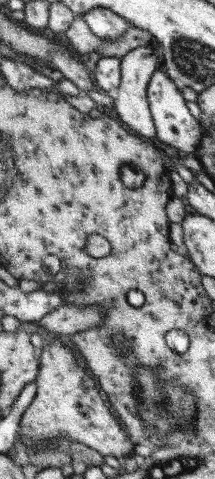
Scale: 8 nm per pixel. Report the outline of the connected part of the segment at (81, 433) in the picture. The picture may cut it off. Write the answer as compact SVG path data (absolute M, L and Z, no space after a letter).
M58 338L43 348L35 383L37 393L23 412L17 438L29 438L29 442L47 444L63 436L70 442L85 444L104 456L115 456L121 462L125 456L137 456L132 451L135 442L106 407L94 379L76 363L74 353Z

